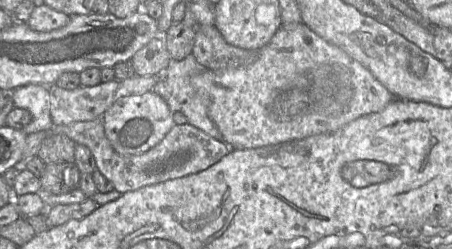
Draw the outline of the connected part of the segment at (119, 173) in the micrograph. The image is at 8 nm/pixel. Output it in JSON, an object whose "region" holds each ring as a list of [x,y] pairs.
{"region":[[[96,118],[69,125],[53,124],[48,130],[27,134],[22,159],[36,156],[41,143],[55,134],[64,134],[76,144],[87,146],[94,156],[98,170],[112,182],[114,189],[121,194],[206,170],[233,151],[233,148],[224,141],[217,140],[201,129],[187,123],[175,124],[156,146],[144,153],[121,155],[114,150],[107,139],[102,118]]]}

